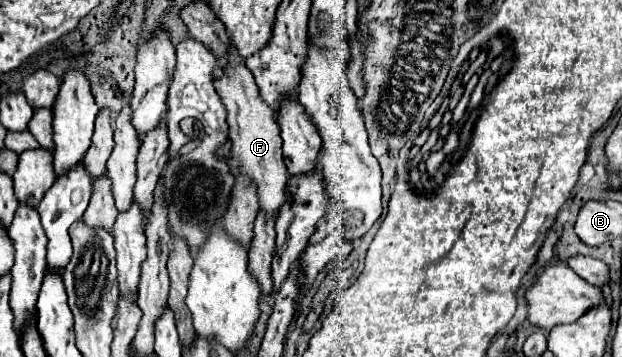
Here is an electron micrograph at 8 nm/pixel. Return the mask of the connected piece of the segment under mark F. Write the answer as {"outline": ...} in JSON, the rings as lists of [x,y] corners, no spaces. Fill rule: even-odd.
{"outline":[[[232,44],[228,46],[226,60],[228,64],[224,68],[216,68],[214,88],[220,94],[228,112],[232,156],[240,162],[240,168],[244,170],[244,174],[248,174],[256,182],[260,208],[268,214],[278,214],[278,208],[286,200],[288,172],[282,160],[282,138],[280,138],[280,126],[276,122],[276,114],[262,100],[252,72],[246,68],[244,58],[236,54],[236,48]]]}

